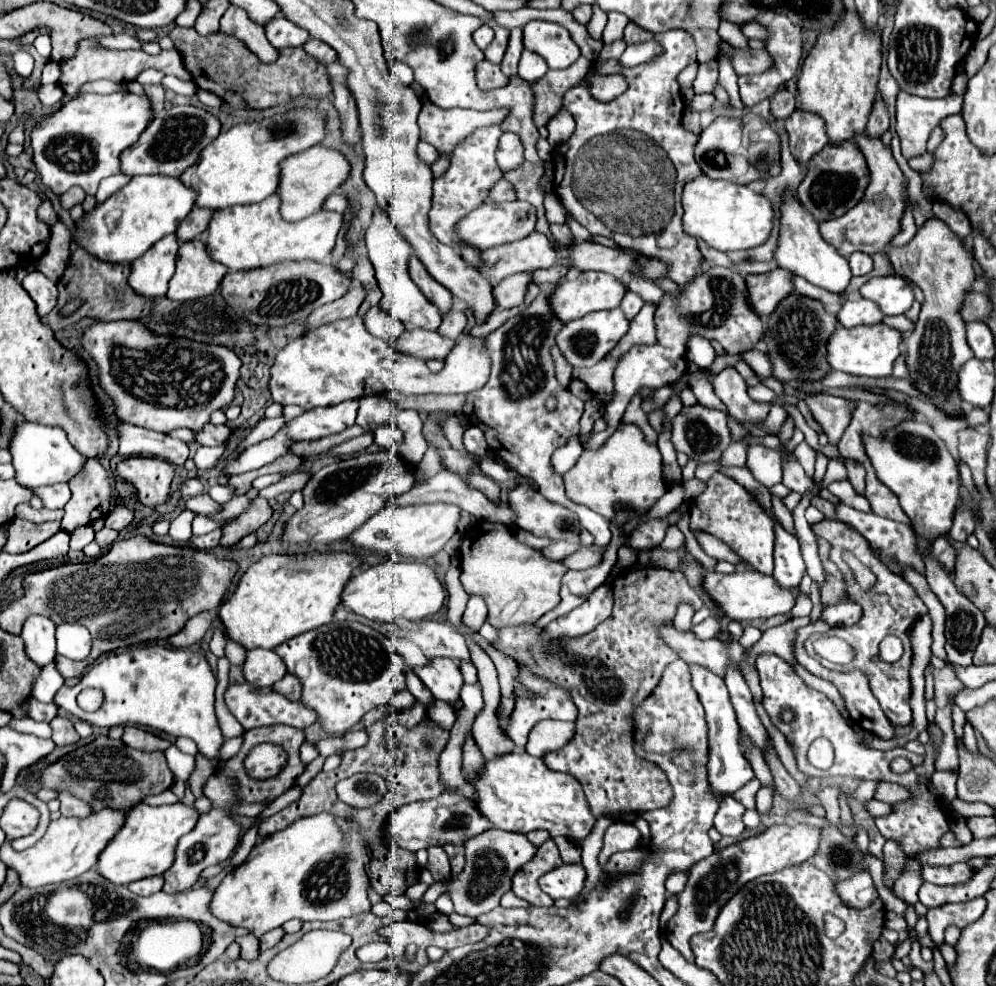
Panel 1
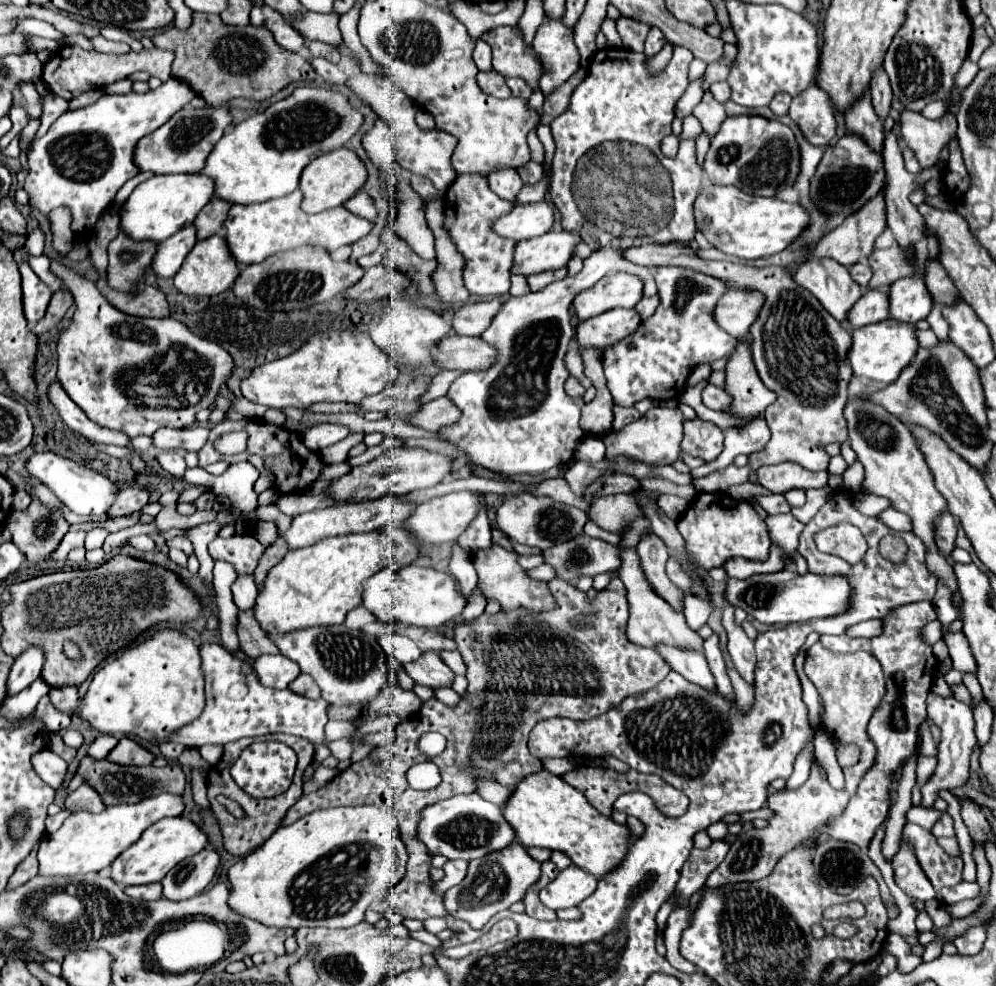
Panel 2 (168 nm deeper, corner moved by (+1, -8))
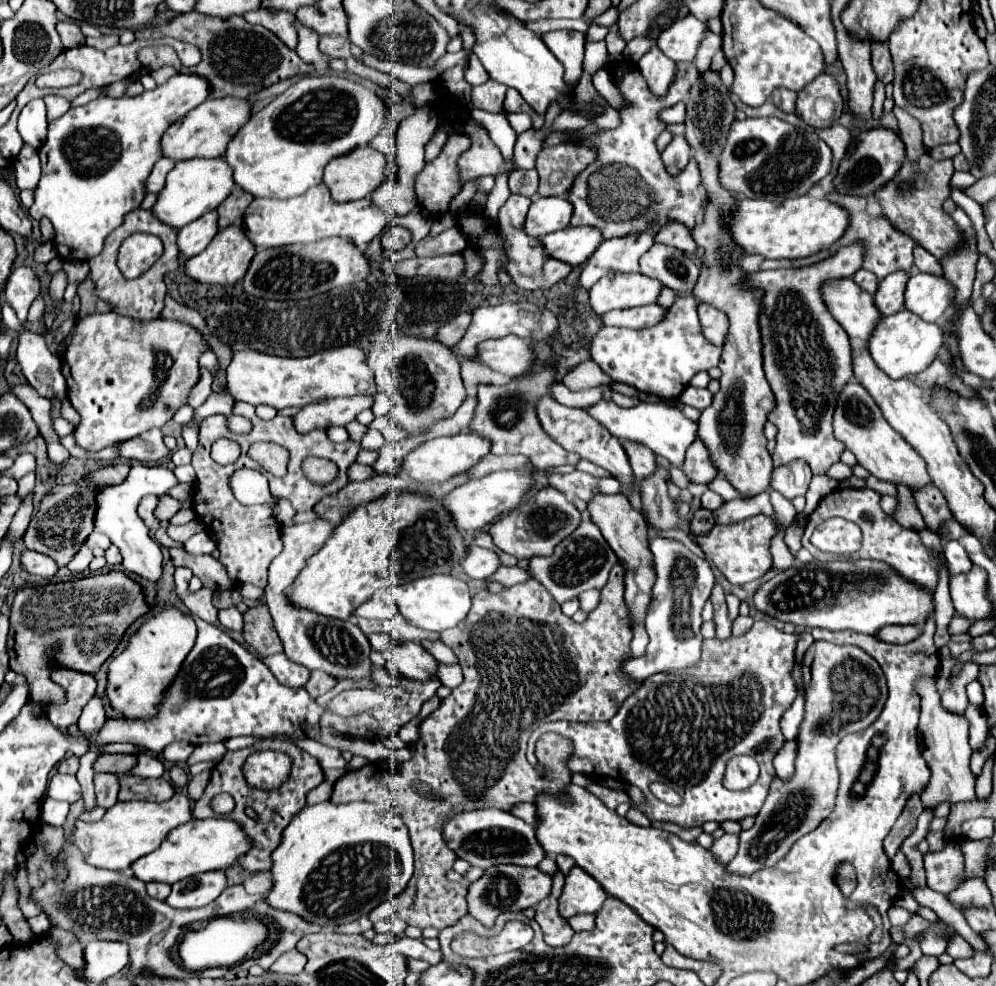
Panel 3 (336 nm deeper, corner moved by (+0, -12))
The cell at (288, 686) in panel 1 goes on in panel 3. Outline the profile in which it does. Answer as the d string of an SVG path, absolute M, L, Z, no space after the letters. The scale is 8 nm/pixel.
M315 669L313 675L311 675L311 679L309 679L309 683L305 685L305 689L307 689L307 693L315 699L315 697L327 693L327 691L337 683L337 681L339 681L337 677L331 677L331 675L327 675L325 671Z

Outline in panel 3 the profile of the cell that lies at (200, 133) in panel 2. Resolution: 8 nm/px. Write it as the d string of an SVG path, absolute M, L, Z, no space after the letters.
M209 97L205 103L189 111L179 123L173 123L163 135L163 153L165 157L173 157L175 161L185 161L193 157L221 157L227 149L227 143L235 137L235 133L249 121L251 105L245 99L237 97Z

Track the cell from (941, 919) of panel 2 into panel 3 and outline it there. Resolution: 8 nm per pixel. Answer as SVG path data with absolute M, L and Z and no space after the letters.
M955 935L955 939L949 941L947 953L949 953L953 959L967 959L967 957L973 957L971 945L969 945L961 935Z

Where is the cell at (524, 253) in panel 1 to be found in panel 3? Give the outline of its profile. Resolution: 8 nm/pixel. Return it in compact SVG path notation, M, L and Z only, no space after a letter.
M569 225L561 231L555 231L551 235L541 237L541 243L545 245L545 249L549 251L551 257L565 261L573 267L583 265L593 253L595 249L601 245L603 237L601 231L595 231L595 227L575 227Z

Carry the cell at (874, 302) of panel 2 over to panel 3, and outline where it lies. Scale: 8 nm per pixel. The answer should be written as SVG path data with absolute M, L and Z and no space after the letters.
M895 271L879 283L879 289L875 293L875 305L879 305L879 311L885 317L897 313L905 305L907 281L909 281L909 275L905 271Z

